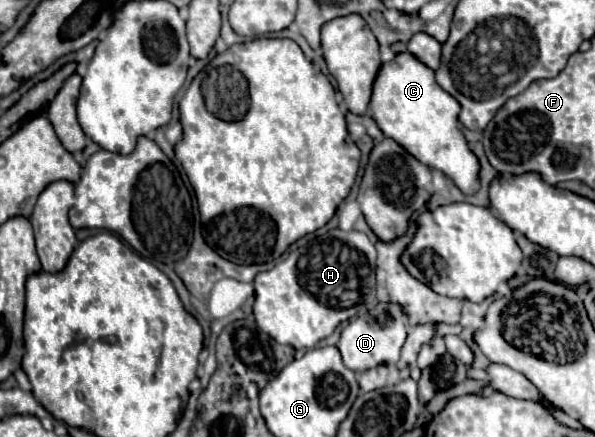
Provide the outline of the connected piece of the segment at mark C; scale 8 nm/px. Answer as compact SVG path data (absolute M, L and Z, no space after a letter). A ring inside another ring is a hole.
M409 51L397 53L391 61L381 63L373 81L369 113L385 137L403 145L421 163L443 171L463 193L475 193L479 189L479 165L459 129L457 101L437 85L435 71L417 61Z

